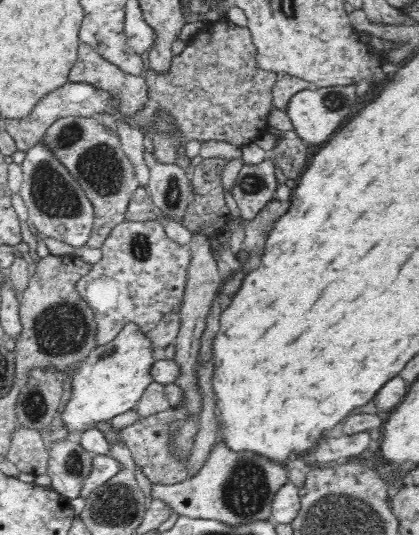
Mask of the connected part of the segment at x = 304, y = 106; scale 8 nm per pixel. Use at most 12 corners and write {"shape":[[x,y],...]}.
{"shape":[[354,83],[297,92],[298,136],[323,145],[356,110]]}

